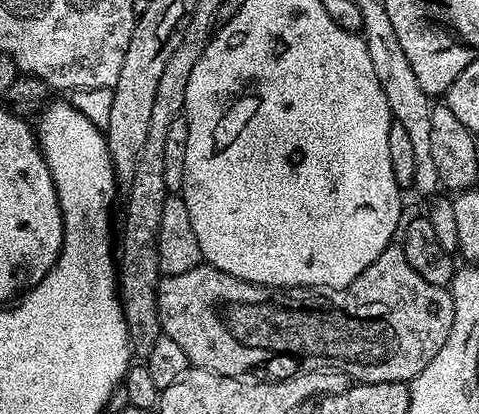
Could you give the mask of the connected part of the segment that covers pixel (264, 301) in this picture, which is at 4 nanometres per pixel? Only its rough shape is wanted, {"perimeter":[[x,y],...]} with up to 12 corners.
{"perimeter":[[401,245],[337,289],[159,279],[162,334],[242,377],[273,355],[409,384],[452,333]]}

